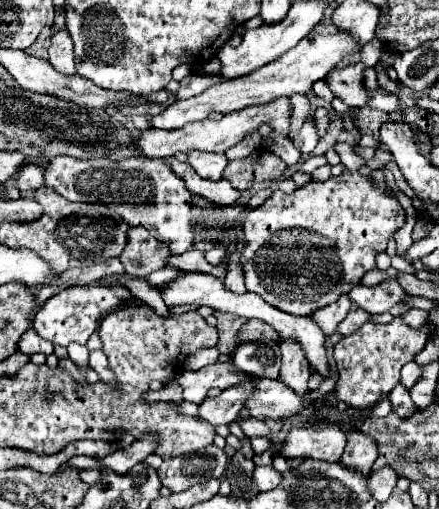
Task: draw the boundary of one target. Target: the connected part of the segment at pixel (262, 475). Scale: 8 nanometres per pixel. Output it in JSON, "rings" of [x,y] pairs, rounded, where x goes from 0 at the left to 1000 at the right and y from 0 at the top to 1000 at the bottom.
{"rings":[[[585,917],[581,921],[581,941],[585,941],[590,965],[617,965],[617,961],[626,961],[626,957],[640,953],[645,929],[636,929],[622,917]]]}

